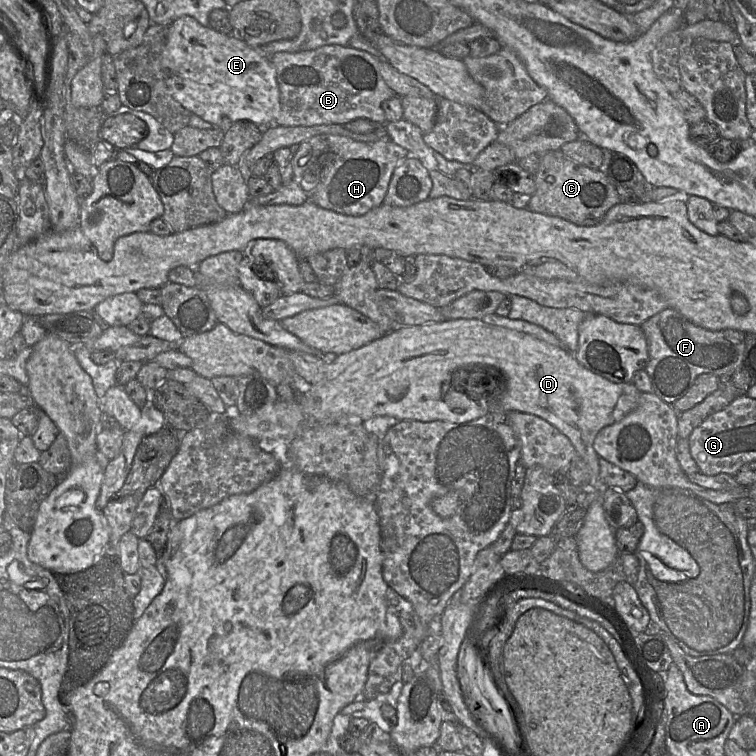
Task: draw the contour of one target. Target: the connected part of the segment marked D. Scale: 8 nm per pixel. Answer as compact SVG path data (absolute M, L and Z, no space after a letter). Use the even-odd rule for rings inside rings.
M453 319L423 325L394 327L381 338L348 353L329 357L328 360L325 377L315 384L308 383L307 390L298 401L288 402L278 399L269 408L264 408L254 414L239 414L228 419L229 427L234 432L255 441L275 438L293 440L305 427L332 423L361 424L374 416L391 416L399 421L443 420L466 423L491 411L536 415L563 433L574 446L577 456L582 458L589 467L591 481L588 489L596 492L596 498L586 509L584 523L575 535L582 565L592 572L598 572L609 567L618 557L620 552L615 539L615 530L607 522L603 507L604 489L607 487L600 481L600 457L593 443L602 428L620 421L637 407L641 392L632 382L611 382L582 366L574 353L566 348L556 347L524 332L490 325L479 319ZM458 367L475 370L480 367L496 371L498 383L500 383L498 374L503 379L504 392L494 402L476 399L475 408L470 410L470 415L459 416L452 412L443 400L451 381L447 379L447 376Z

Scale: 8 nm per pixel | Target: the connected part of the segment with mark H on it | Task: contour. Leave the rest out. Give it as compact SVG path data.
M316 135L301 142L297 152L293 155L293 180L301 186L305 171L316 163L320 164L320 180L317 186L309 193L310 199L308 202L313 202L323 209L339 214L362 216L383 204L395 168L408 156L410 156L409 152L393 142L388 136L375 142L363 142L340 135Z

